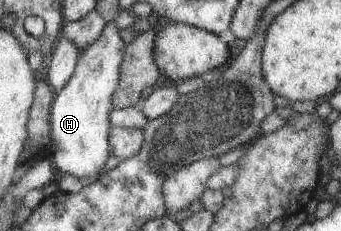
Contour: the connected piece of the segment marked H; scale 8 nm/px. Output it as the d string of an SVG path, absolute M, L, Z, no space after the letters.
M113 21L105 23L102 32L96 37L96 40L88 43L79 52L71 77L53 96L48 115L48 148L50 150L50 160L52 160L54 168L60 170L62 174L71 174L74 178L90 177L96 173L100 174L106 158L110 155L107 134L110 127L109 114L113 109L111 98L118 82L119 68L125 47L120 34L120 30L116 28Z

